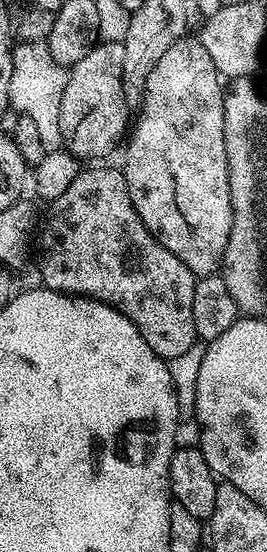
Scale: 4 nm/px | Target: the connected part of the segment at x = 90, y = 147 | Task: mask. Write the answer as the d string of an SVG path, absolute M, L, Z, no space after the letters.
M104 42L94 45L90 53L83 55L83 59L68 70L63 103L59 107L59 127L64 144L74 157L105 157L117 144L122 144L131 125L131 106L124 93L123 67L122 43Z

